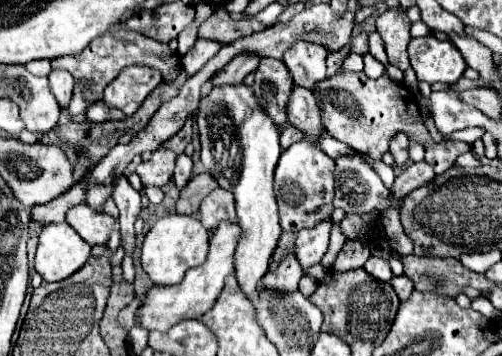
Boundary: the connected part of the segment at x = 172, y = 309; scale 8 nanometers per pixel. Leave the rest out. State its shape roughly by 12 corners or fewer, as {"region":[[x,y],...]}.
{"region":[[219,223],[203,265],[179,285],[155,285],[137,311],[165,331],[213,307],[241,241],[239,223]]}

